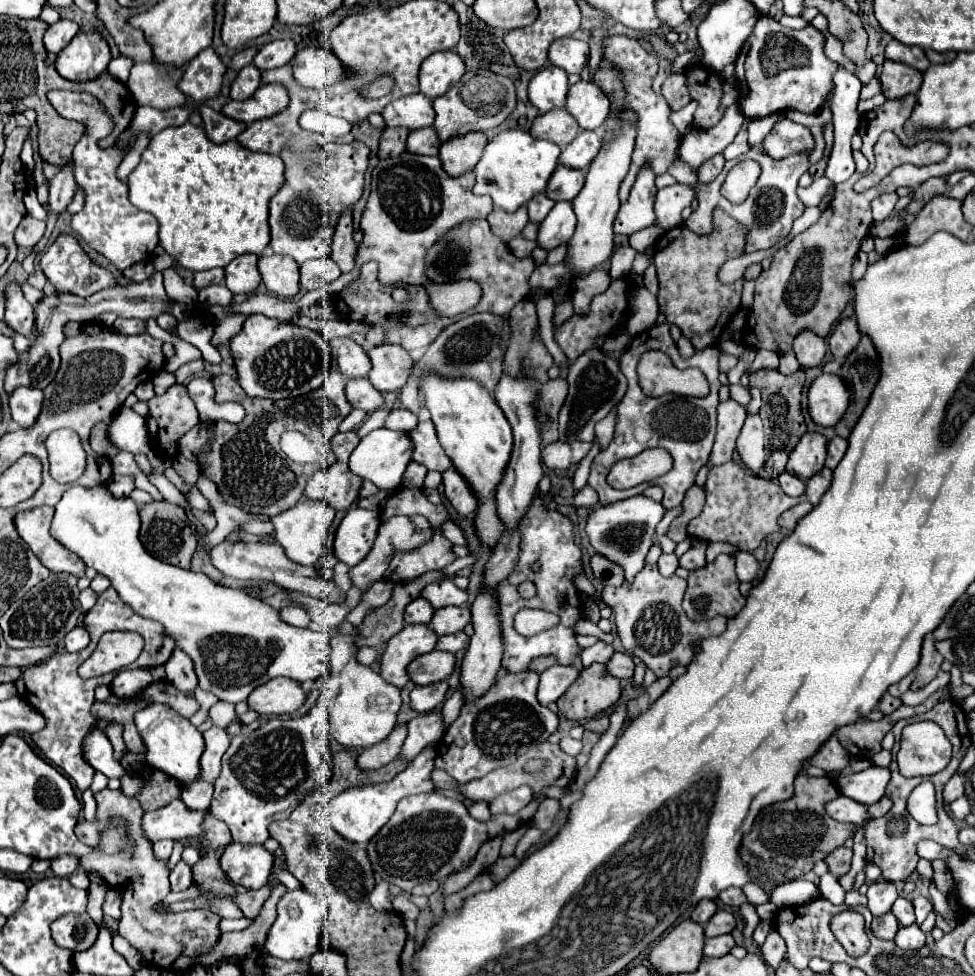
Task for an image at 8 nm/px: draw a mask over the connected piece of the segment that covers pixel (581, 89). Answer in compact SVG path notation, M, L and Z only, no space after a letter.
M578 81L568 91L566 109L578 121L580 129L588 129L588 131L598 129L610 113L608 107L610 107L608 97L592 81Z

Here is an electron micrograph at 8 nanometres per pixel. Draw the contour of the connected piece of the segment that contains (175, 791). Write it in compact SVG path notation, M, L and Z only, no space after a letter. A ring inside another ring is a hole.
M152 769L152 773L140 773L140 777L144 779L144 787L136 795L136 799L142 803L142 807L146 811L160 809L160 807L168 805L172 799L180 797L178 781L168 777L166 773Z

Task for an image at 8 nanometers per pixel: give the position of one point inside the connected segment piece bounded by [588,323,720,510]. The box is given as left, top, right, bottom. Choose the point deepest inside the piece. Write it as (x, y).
(643, 422)

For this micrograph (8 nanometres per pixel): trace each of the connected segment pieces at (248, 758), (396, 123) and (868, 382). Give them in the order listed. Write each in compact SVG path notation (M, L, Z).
M316 711L294 719L272 717L256 731L232 737L222 757L222 773L214 783L216 789L210 811L228 825L234 843L262 845L268 839L268 825L274 821L274 815L286 813L314 791L316 781L310 773L306 753L312 751L312 725L316 723Z
M422 93L400 97L382 111L386 127L406 127L410 131L428 127L434 123L434 109L432 99Z
M864 335L860 345L846 357L840 377L844 379L852 397L850 397L850 407L848 407L844 419L840 419L840 423L834 429L840 437L846 439L850 435L850 431L854 429L856 421L860 419L860 415L870 399L870 393L880 377L878 353L876 353L870 337Z

